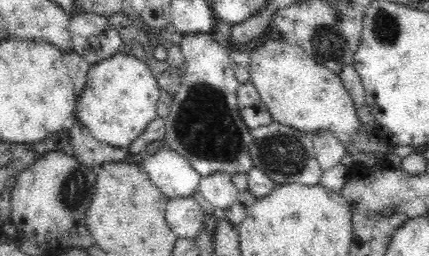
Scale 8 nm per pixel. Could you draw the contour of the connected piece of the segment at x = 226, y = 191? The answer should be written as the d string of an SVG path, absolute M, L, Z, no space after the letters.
M214 171L208 176L201 177L198 194L202 195L214 208L226 210L237 200L240 192L224 172Z

